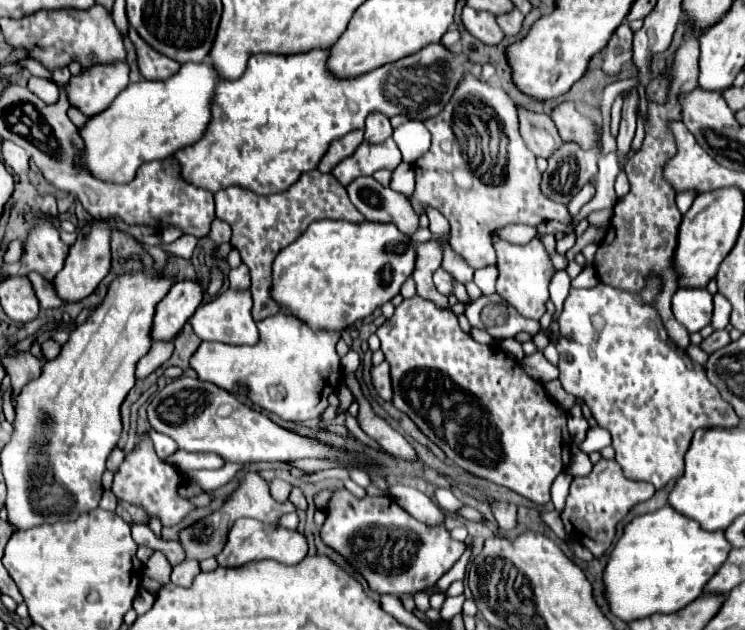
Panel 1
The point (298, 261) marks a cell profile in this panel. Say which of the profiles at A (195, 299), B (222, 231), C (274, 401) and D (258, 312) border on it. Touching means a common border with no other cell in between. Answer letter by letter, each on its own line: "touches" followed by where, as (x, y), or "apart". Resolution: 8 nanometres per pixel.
A: apart
B: apart
C: touches (308, 325)
D: touches (294, 241)

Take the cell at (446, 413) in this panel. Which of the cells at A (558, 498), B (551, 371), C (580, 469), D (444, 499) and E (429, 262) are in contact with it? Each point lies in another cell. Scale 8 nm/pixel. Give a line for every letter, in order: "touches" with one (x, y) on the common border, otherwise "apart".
A: touches (552, 483)
B: touches (530, 375)
C: touches (570, 457)
D: apart
E: touches (431, 301)

